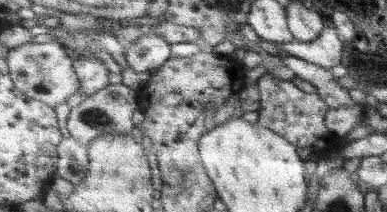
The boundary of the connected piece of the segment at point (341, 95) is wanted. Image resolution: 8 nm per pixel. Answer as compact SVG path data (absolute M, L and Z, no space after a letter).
M302 59L302 61L306 63L308 69L296 75L307 79L310 83L315 83L322 99L329 103L331 109L340 109L341 107L350 107L358 104L350 96L348 88L343 87L338 82L338 78L334 77L334 73L330 69L316 65L316 63L310 63L306 59Z

